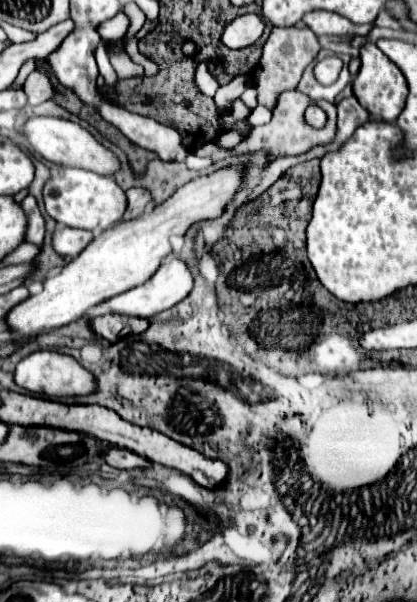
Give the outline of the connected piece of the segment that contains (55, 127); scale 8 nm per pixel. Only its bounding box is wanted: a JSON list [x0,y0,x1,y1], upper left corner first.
[23,116,121,176]

